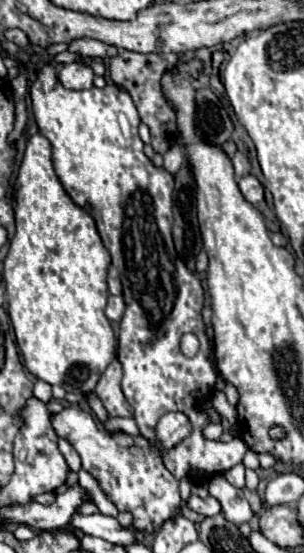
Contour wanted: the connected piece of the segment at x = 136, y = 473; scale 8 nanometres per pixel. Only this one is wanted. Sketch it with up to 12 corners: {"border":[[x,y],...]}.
{"border":[[81,407],[51,417],[107,499],[153,533],[181,505],[165,451],[191,435],[165,413],[155,439],[109,433]]}

